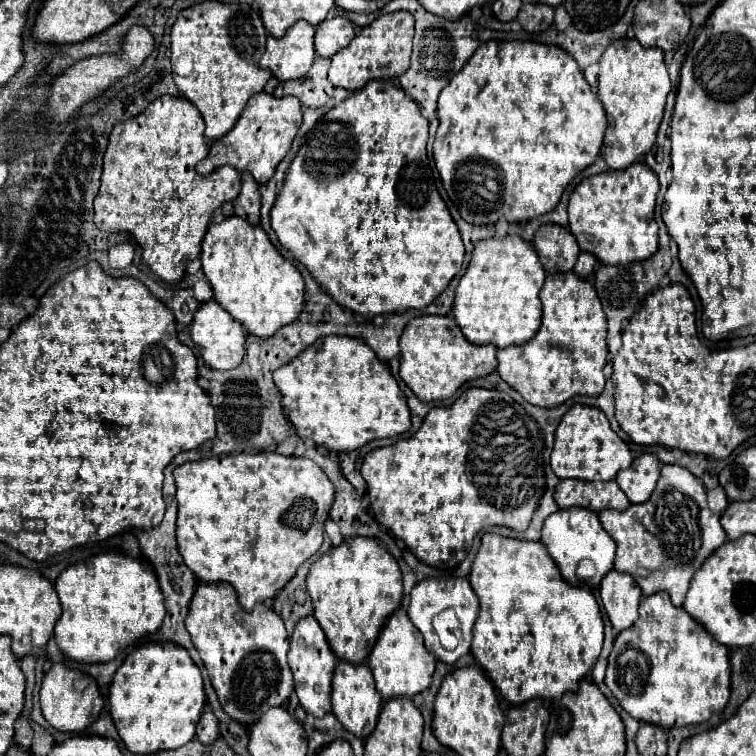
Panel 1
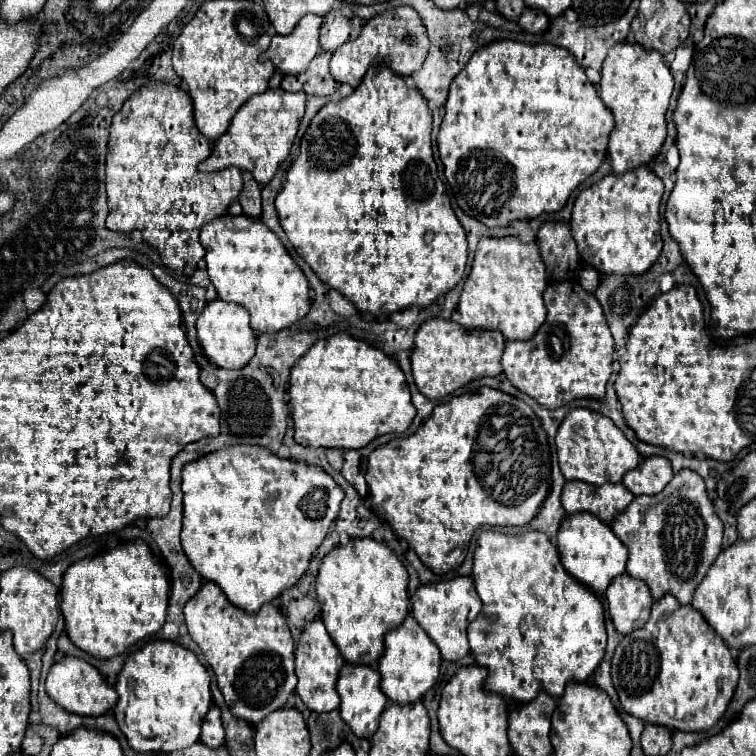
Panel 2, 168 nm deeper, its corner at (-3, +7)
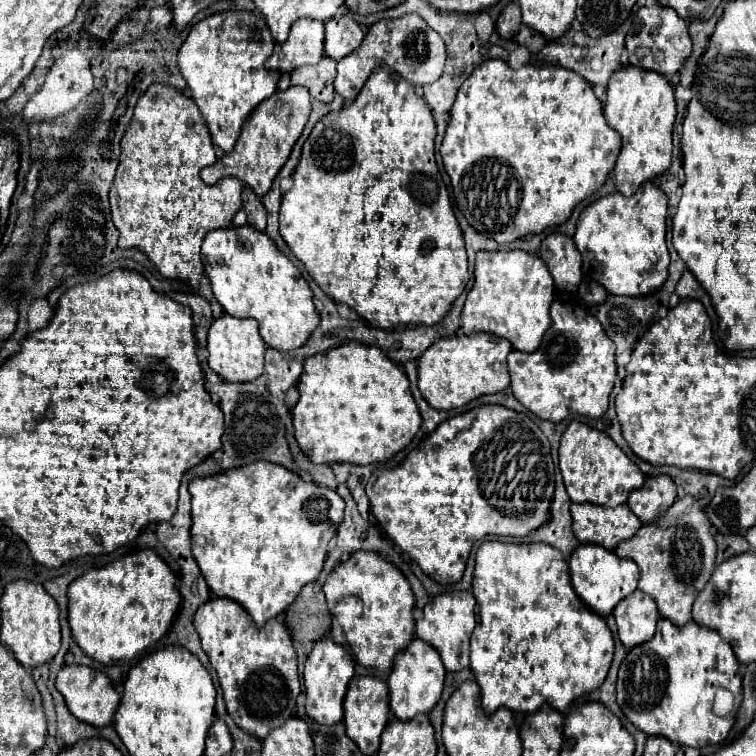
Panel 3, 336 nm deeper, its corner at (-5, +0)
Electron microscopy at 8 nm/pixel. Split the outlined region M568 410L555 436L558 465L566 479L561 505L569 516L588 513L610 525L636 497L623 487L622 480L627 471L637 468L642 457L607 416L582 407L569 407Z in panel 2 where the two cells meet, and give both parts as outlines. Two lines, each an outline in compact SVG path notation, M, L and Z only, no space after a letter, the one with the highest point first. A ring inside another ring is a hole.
M569 407L563 424L559 422L555 436L558 465L566 481L578 481L596 487L605 484L622 483L627 471L634 470L640 464L639 452L627 440L624 433L603 414L588 408Z
M566 481L562 488L561 505L569 516L588 513L610 525L632 504L635 495L623 483L596 487L578 481Z

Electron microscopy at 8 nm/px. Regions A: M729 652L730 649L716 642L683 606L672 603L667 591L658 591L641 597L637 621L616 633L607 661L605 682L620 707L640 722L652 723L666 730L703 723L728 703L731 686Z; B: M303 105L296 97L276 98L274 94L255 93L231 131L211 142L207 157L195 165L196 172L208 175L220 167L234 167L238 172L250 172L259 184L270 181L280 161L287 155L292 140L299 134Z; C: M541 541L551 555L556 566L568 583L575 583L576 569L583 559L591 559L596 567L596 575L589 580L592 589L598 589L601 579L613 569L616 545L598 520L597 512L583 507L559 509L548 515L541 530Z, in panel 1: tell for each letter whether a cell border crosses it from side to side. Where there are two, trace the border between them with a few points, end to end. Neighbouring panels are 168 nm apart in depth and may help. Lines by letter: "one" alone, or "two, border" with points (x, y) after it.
A: one
B: one
C: one

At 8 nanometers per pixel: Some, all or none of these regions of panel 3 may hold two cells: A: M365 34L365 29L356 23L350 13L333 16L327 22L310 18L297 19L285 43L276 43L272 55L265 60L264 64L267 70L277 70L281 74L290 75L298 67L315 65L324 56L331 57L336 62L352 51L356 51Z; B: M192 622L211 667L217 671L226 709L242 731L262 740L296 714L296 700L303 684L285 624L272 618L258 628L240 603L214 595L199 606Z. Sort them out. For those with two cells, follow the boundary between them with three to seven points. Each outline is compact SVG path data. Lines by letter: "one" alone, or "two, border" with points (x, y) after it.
A: two, border (324, 22), (324, 39), (324, 55)
B: one

